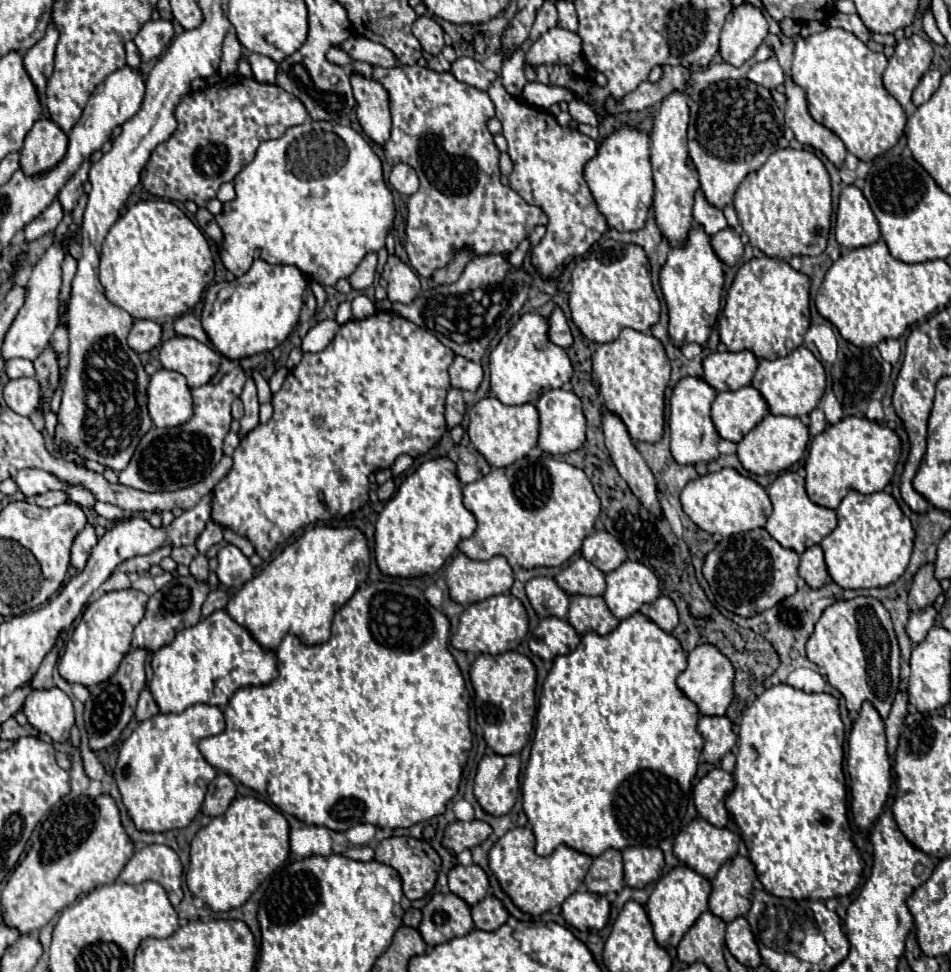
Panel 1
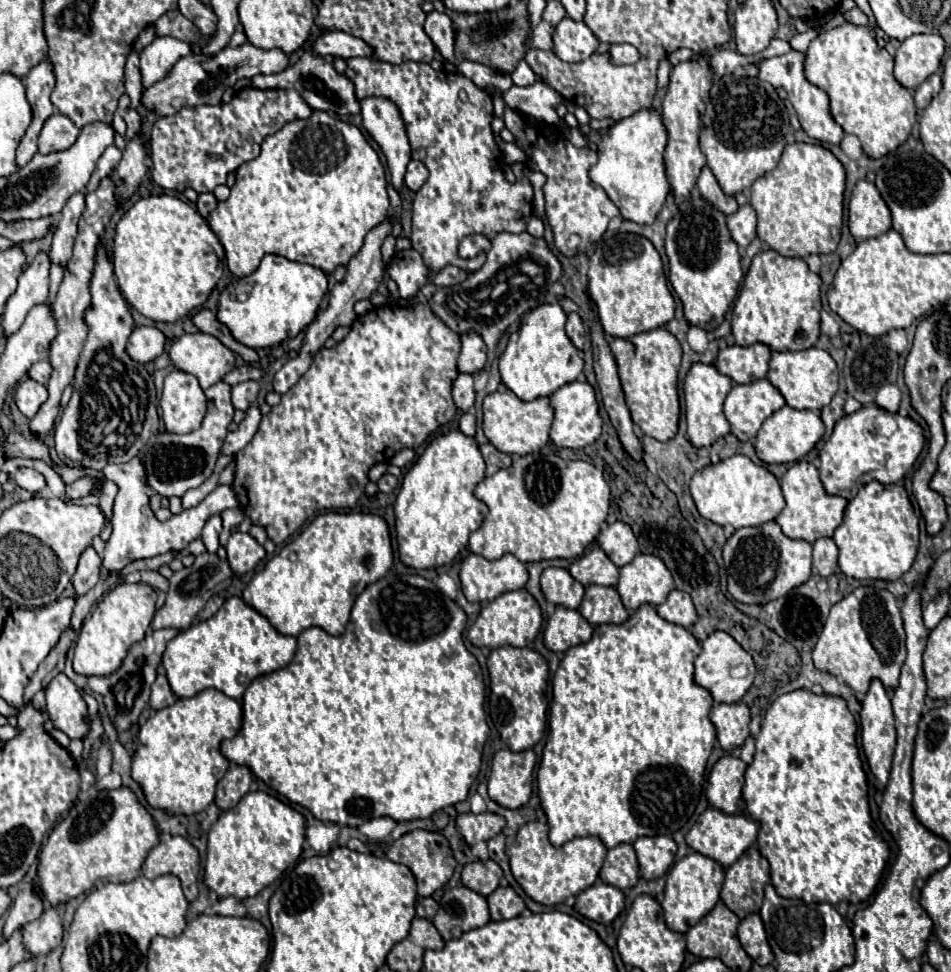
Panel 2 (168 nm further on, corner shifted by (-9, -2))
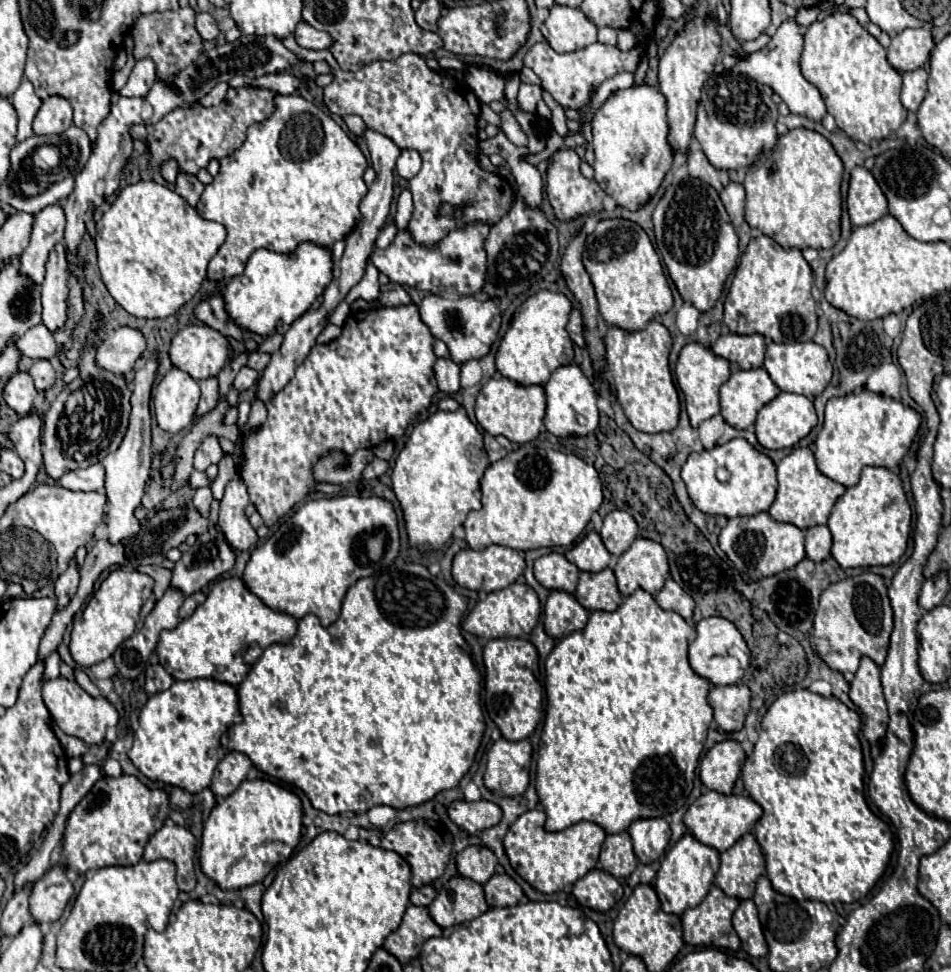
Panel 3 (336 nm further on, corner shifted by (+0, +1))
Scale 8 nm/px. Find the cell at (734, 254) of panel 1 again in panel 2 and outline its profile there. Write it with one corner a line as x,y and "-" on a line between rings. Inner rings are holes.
750,204
738,206
734,214
728,216
728,228
732,232
732,240
740,248
746,248
756,238
756,212

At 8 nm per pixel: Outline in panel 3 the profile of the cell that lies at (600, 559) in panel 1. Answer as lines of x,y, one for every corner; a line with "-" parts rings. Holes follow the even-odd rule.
611,511
603,519
603,527
599,531
605,549
611,555
625,553
637,537
637,523
627,511

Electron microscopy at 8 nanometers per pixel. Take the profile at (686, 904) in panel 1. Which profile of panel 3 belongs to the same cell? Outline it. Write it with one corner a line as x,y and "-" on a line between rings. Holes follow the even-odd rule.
693,835
681,837
665,855
661,861
661,867
657,871
657,881
655,881
655,891
661,901
661,909
665,913
681,915
685,909
691,909
703,901
703,897
709,893
713,885
713,877
719,869
719,853
703,843
699,843

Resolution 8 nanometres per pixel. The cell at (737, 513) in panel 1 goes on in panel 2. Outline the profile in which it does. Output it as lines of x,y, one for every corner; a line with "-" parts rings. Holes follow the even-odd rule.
734,454
698,470
690,480
690,492
696,502
698,512
720,526
732,524
734,528
760,526
774,520
784,508
784,496
778,484
778,478
766,468
754,464
744,454

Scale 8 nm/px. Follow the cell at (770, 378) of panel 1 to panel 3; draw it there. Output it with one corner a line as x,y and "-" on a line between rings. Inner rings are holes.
771,341
767,345
763,369
769,373
769,377
773,379
773,383
781,391
805,395
809,399
815,399
817,395
821,395
823,389
831,381
831,363
829,363
827,351
821,345
813,343
813,341
807,341
807,343
791,343
791,345
777,345
777,343

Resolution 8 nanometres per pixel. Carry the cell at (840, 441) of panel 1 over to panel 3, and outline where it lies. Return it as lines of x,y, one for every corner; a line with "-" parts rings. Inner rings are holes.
865,389
845,397
833,397
827,401
823,429
815,439
817,469
843,487
855,485
861,469
867,465
895,469
909,451
919,425
921,415
915,409

